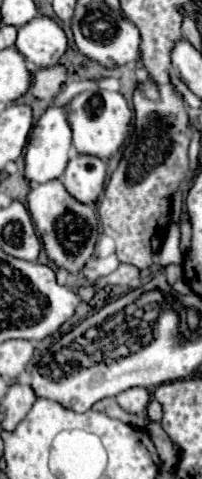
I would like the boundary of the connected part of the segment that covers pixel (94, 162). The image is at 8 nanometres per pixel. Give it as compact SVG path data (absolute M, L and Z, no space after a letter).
M76 153L70 157L68 167L62 173L60 181L66 185L68 193L74 199L82 203L94 203L104 191L106 161L94 155Z

